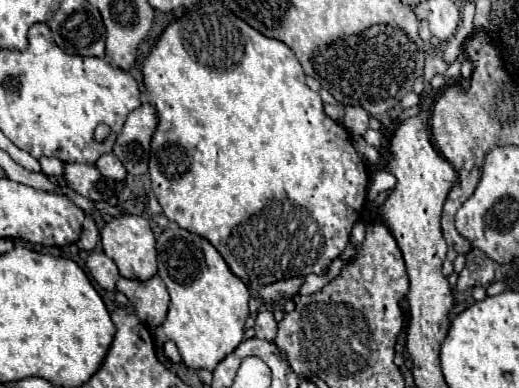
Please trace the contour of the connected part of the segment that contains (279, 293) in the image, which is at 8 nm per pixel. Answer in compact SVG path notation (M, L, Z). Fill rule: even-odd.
M295 276L295 278L279 280L279 282L275 282L275 284L267 284L267 286L263 286L259 294L261 294L261 298L263 298L265 302L269 302L269 300L279 302L279 300L283 300L283 298L295 296L295 294L299 292L299 288L301 288L303 282L305 282L303 276Z

